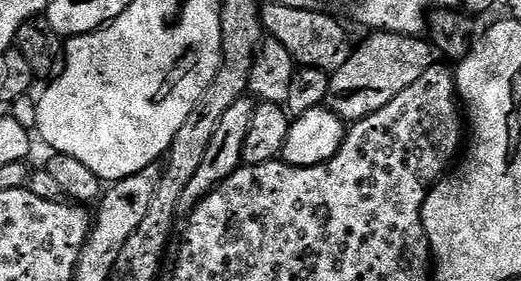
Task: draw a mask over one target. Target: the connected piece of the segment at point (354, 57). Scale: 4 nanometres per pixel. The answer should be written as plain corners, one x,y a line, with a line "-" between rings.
372,32
361,46
330,77
327,109
333,110
345,123
361,122
366,116
376,114
378,108
386,108
398,92
410,88
426,68
434,64
433,47
423,37
410,34
385,34

